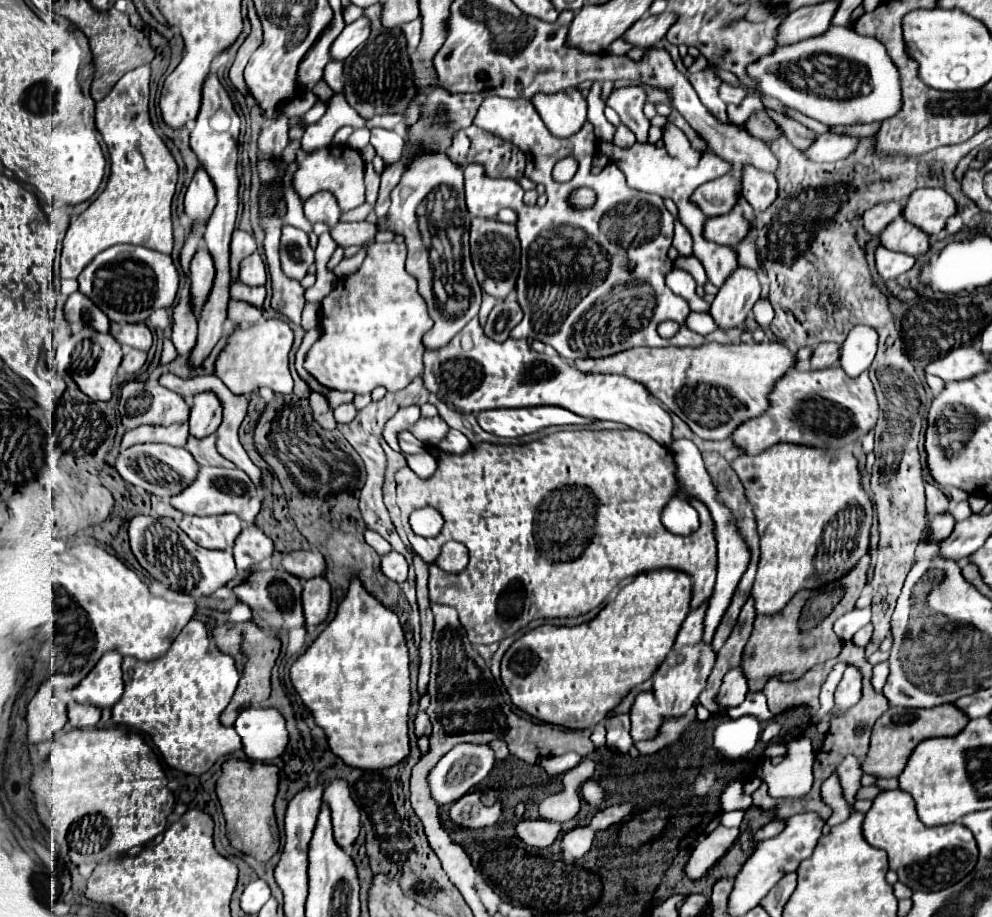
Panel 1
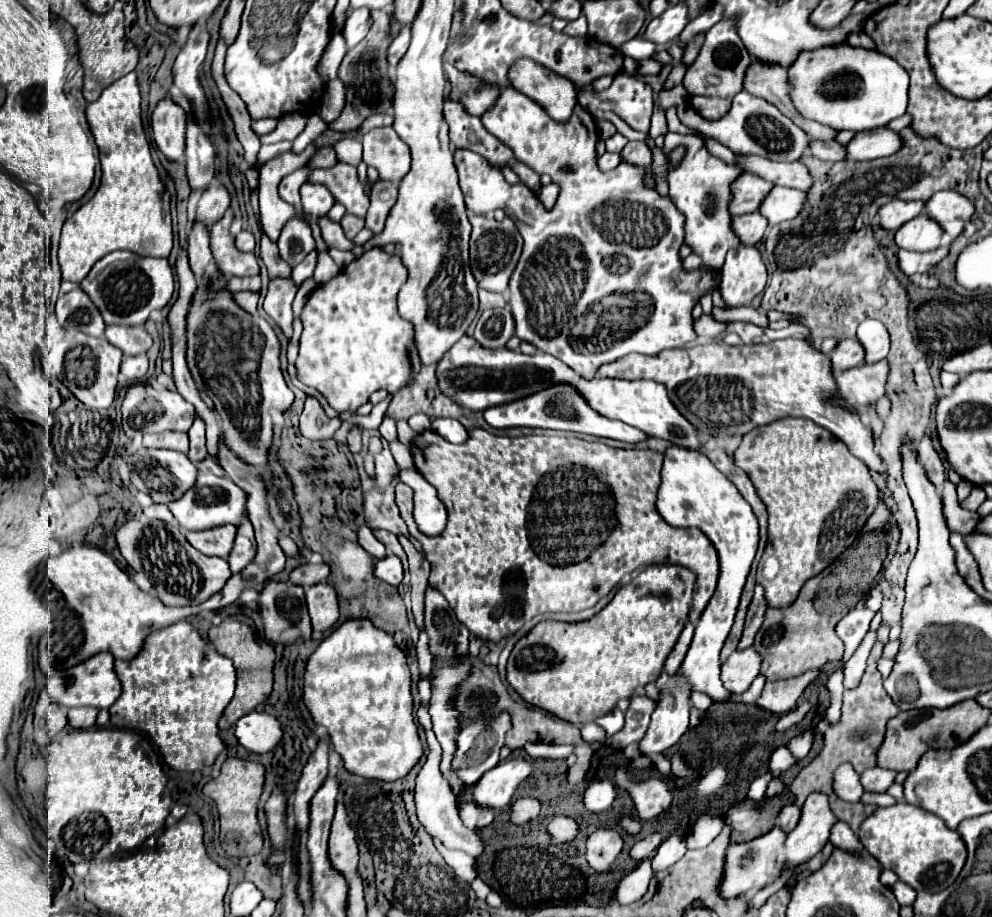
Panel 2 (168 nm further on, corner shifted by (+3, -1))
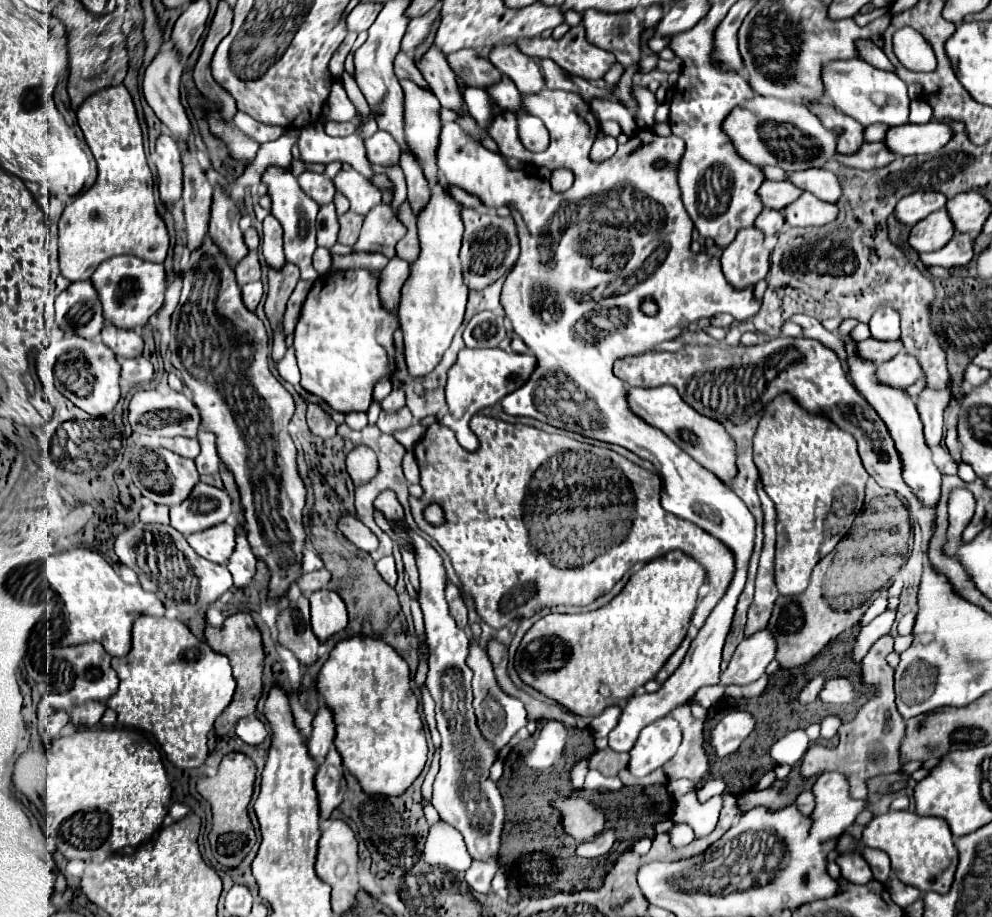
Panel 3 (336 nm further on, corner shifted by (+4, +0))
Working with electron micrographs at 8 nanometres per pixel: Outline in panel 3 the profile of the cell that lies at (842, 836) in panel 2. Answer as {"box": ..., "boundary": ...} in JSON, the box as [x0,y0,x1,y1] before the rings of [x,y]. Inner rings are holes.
{"box":[837,834,873,884],"boundary":[[[841,834],[839,836],[839,844],[837,850],[841,852],[841,856],[837,858],[837,864],[841,866],[841,876],[851,882],[851,884],[867,884],[869,878],[873,878],[873,872],[869,868],[869,864],[857,854],[859,842],[849,836],[849,834]]]}

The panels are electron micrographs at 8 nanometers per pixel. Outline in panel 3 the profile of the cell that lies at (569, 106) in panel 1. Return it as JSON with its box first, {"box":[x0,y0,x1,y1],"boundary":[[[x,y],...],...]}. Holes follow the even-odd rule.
{"box":[489,44,545,94],"boundary":[[[495,44],[489,52],[489,60],[501,74],[509,76],[523,94],[537,94],[545,88],[539,62],[523,54],[517,44]]]}

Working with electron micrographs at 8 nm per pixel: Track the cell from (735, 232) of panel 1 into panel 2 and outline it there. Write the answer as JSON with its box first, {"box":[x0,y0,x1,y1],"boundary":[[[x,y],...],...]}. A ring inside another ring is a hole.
{"box":[732,213,768,245],"boundary":[[[758,213],[738,215],[732,219],[732,231],[744,245],[756,245],[764,237],[766,227],[768,227],[768,221]]]}

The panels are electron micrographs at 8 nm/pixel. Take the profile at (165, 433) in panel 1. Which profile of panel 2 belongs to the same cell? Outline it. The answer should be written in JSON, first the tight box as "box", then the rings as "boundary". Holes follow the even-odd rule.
{"box":[142,431,188,453],"boundary":[[[164,431],[164,433],[156,433],[156,435],[146,435],[142,443],[144,443],[144,447],[164,447],[164,449],[188,453],[188,435],[178,433],[178,431]]]}

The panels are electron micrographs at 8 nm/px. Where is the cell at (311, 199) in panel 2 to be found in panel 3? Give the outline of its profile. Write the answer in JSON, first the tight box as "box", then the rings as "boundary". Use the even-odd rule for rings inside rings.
{"box":[299,170,335,206],"boundary":[[[307,170],[299,176],[299,186],[303,188],[305,194],[315,198],[315,202],[319,202],[321,206],[327,204],[327,202],[333,202],[335,186],[325,174],[317,174],[317,172]]]}

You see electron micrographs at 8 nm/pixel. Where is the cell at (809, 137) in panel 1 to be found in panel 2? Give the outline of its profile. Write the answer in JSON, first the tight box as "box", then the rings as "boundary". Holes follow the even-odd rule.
{"box":[808,139,844,161],"boundary":[[[810,139],[808,151],[810,151],[814,157],[826,159],[826,161],[842,161],[842,159],[844,159],[844,149],[842,149],[842,145],[836,143],[836,141]]]}

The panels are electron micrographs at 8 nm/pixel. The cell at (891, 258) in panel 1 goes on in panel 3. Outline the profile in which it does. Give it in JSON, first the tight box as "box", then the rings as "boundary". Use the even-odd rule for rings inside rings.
{"box":[921,232,975,268],"boundary":[[[957,232],[947,246],[941,250],[921,254],[921,260],[925,266],[945,266],[945,268],[955,268],[955,266],[967,266],[975,258],[975,234],[961,234]]]}

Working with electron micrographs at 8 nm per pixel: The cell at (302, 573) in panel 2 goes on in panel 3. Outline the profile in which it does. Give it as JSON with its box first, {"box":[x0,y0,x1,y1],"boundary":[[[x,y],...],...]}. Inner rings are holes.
{"box":[297,568,331,596],"boundary":[[[323,568],[323,570],[317,570],[317,572],[311,572],[311,574],[303,574],[301,578],[299,578],[299,582],[297,582],[297,586],[301,588],[301,592],[305,594],[305,596],[309,596],[309,594],[313,594],[315,590],[321,590],[321,588],[327,588],[327,584],[329,584],[329,580],[331,580],[331,574]]]}

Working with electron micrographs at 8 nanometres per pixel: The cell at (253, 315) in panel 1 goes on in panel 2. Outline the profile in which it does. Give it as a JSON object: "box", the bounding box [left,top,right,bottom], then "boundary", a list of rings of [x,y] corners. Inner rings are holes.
{"box":[234,291,258,315],"boundary":[[[242,291],[242,293],[236,293],[234,295],[234,301],[244,309],[248,311],[250,315],[256,315],[256,305],[258,305],[258,293],[250,293],[250,291]]]}

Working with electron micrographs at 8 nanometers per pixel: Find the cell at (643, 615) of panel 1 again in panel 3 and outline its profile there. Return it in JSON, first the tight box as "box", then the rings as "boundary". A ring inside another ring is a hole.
{"box":[515,550,705,716],"boundary":[[[681,550],[667,552],[637,570],[607,606],[587,614],[549,614],[535,622],[521,640],[515,656],[515,670],[525,684],[557,700],[571,712],[579,716],[599,716],[607,706],[627,700],[639,686],[653,680],[667,658],[679,648],[687,636],[703,582],[705,570],[695,558]]]}

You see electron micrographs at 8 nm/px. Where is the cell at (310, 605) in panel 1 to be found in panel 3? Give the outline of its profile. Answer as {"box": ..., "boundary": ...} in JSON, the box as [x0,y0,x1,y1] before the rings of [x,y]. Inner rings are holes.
{"box":[311,590,347,642],"boundary":[[[317,590],[311,594],[311,628],[315,636],[325,642],[333,634],[341,632],[347,626],[347,610],[345,602],[337,592]]]}

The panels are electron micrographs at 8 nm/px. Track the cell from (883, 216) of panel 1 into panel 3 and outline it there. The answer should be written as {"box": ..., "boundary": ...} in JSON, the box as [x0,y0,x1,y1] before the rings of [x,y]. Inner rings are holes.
{"box":[895,190,947,226],"boundary":[[[919,190],[899,200],[899,206],[895,208],[895,216],[907,226],[915,226],[931,212],[945,208],[945,204],[947,204],[945,194],[933,190]]]}

